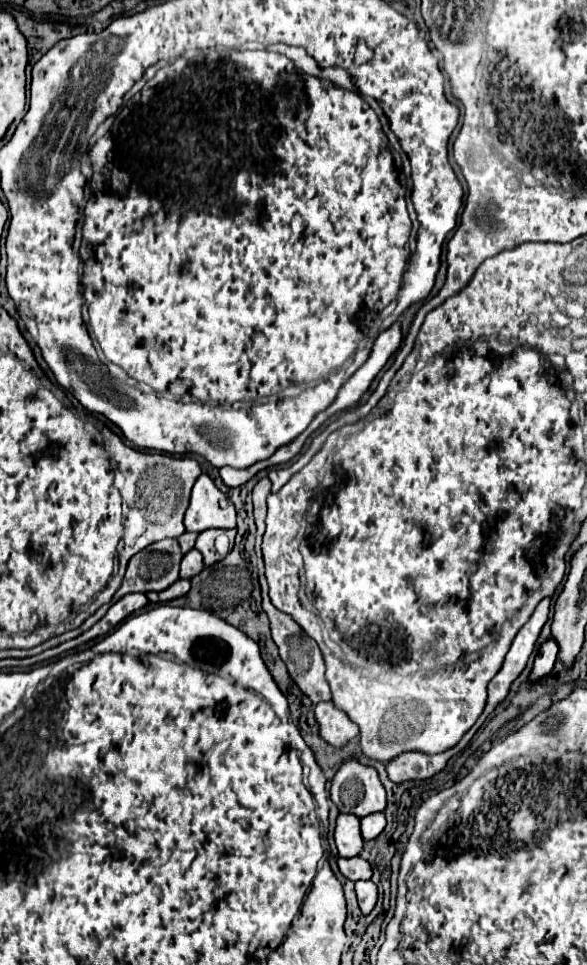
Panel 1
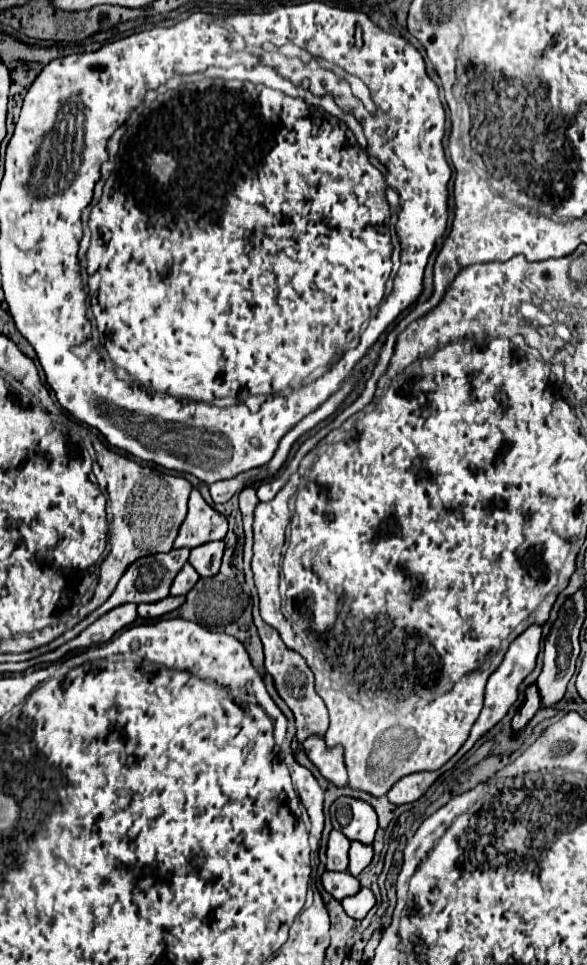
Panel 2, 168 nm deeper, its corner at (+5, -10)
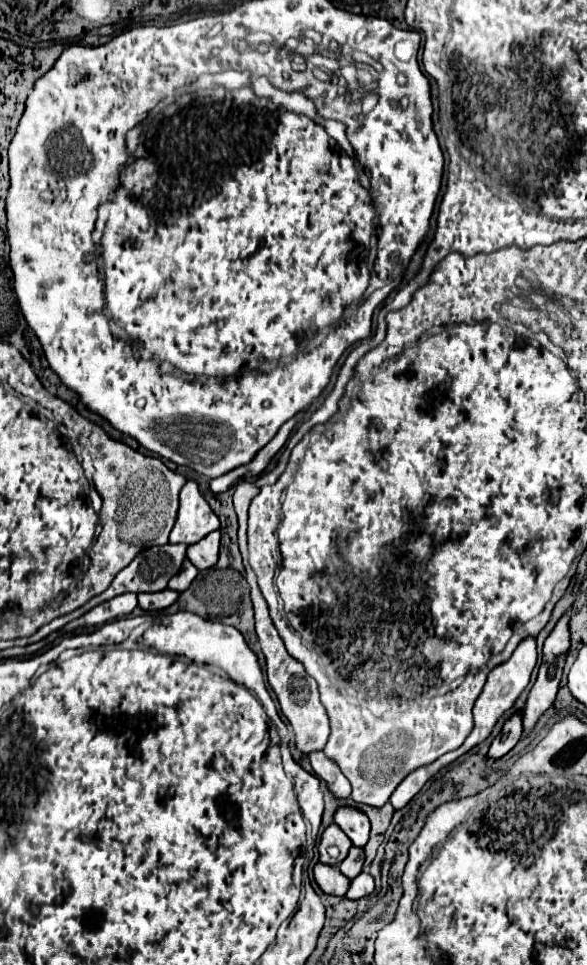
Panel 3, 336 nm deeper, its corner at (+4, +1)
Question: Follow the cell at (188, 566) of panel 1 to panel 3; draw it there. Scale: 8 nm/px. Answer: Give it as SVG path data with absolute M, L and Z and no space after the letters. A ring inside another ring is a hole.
M187 559L183 561L183 567L181 567L181 571L169 581L169 589L173 589L173 591L177 591L177 593L181 593L181 591L185 591L189 585L191 585L191 581L195 579L195 575L197 575L197 569L195 569L195 565L193 563L189 563Z

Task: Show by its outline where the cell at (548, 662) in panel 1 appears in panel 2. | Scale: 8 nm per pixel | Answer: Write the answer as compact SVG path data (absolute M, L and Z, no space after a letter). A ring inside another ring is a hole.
M530 684L528 688L526 688L526 698L524 698L524 702L520 704L520 708L516 710L516 714L514 714L514 718L512 718L512 728L518 732L518 730L522 730L528 722L530 722L530 718L536 714L536 710L540 708L540 692L538 692L538 686L536 684Z

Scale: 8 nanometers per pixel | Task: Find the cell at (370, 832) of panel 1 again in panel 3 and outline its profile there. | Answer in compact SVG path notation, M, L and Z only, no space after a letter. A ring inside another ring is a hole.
M351 847L347 859L339 863L339 871L341 871L347 879L355 879L355 877L361 873L361 869L363 869L363 861L365 861L363 849Z

